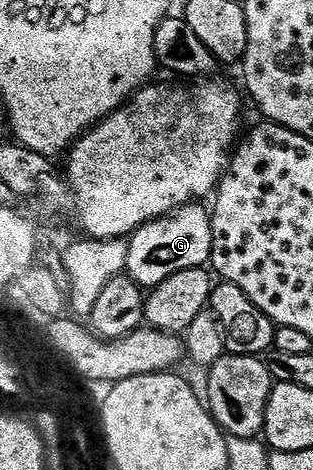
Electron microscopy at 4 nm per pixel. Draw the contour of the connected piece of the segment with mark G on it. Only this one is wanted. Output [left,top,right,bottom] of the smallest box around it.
[125,201,213,289]

